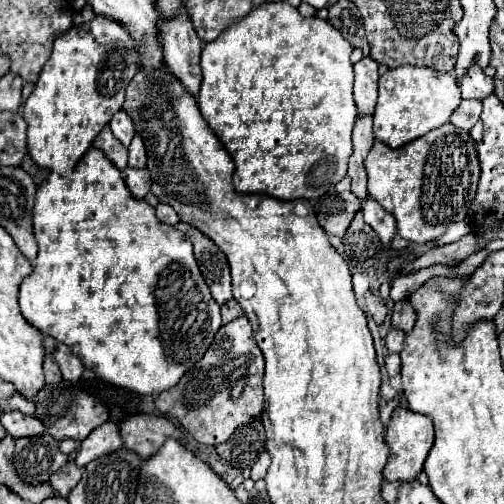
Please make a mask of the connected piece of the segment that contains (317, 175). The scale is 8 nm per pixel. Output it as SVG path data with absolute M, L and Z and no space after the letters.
M285 1L263 3L263 5L255 7L243 21L225 29L215 41L205 43L205 47L201 51L203 81L201 81L197 103L199 103L201 115L205 117L205 121L209 123L213 133L219 137L219 141L223 143L223 147L227 149L227 153L231 155L231 159L235 163L235 173L233 173L235 191L263 193L263 195L269 195L275 199L285 199L285 201L301 199L301 197L317 199L321 195L325 195L327 191L331 191L347 175L347 159L353 151L351 131L353 131L353 125L357 119L357 107L353 101L353 65L349 61L351 51L353 51L353 45L349 41L345 41L343 35L335 27L331 27L327 21L323 21L319 17L303 17L295 7L291 7Z

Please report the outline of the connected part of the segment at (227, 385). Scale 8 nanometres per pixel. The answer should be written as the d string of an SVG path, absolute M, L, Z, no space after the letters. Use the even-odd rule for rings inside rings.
M245 317L221 325L203 359L181 377L179 385L163 391L155 399L155 407L177 419L199 443L217 445L227 441L239 425L261 417L263 401L263 369L261 349L253 339L251 325Z

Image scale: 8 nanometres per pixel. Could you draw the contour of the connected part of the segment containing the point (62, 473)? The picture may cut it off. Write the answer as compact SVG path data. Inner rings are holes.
M69 461L63 469L59 469L59 473L51 475L49 483L57 495L67 497L71 493L71 489L79 483L79 479L81 479L81 469L73 461Z

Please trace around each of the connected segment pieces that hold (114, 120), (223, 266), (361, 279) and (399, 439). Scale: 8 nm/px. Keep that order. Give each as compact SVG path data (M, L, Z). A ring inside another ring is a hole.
M123 109L117 111L117 113L111 117L109 127L111 127L113 135L115 135L125 147L129 147L133 135L135 135L135 129L133 129L133 121L131 121L131 117L129 117Z
M179 221L175 225L179 231L183 231L195 249L195 259L199 263L201 275L205 277L213 299L219 305L225 305L229 299L233 299L231 295L231 275L229 275L229 265L225 255L221 253L221 249L209 239L205 237L201 231L197 231L195 227L191 227L185 221Z
M355 273L352 275L353 289L355 297L361 301L361 297L367 293L369 289L369 279L363 275L363 273Z
M399 407L393 411L391 423L385 431L385 439L387 439L387 447L389 447L389 461L383 469L383 479L385 481L415 481L417 475L423 471L423 463L433 447L433 423L427 415L417 415L411 413L405 407Z

